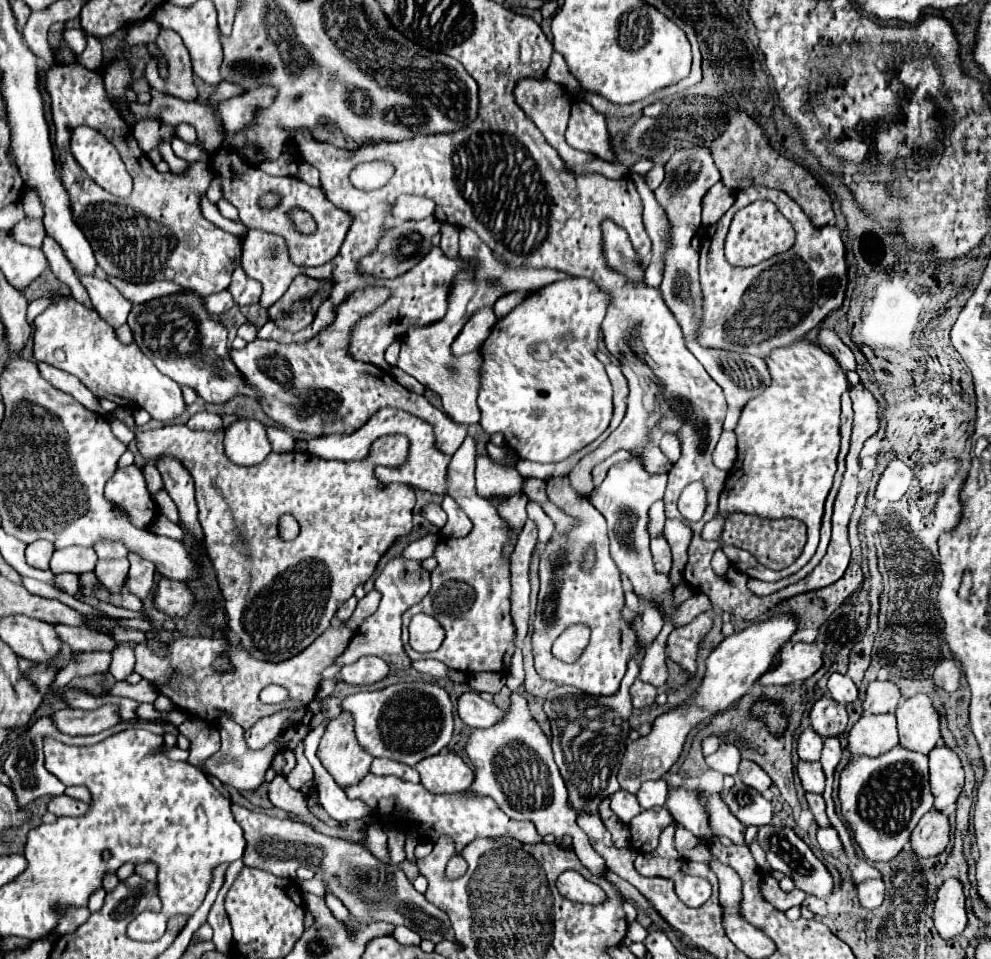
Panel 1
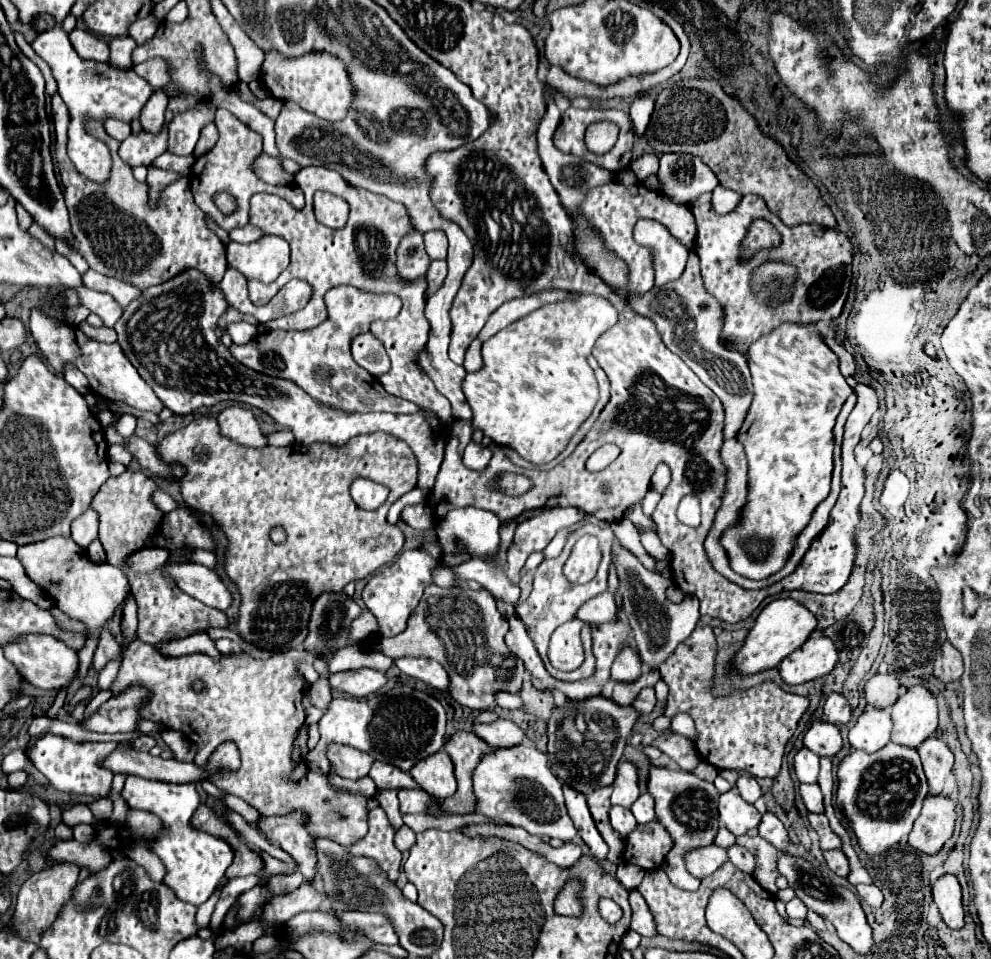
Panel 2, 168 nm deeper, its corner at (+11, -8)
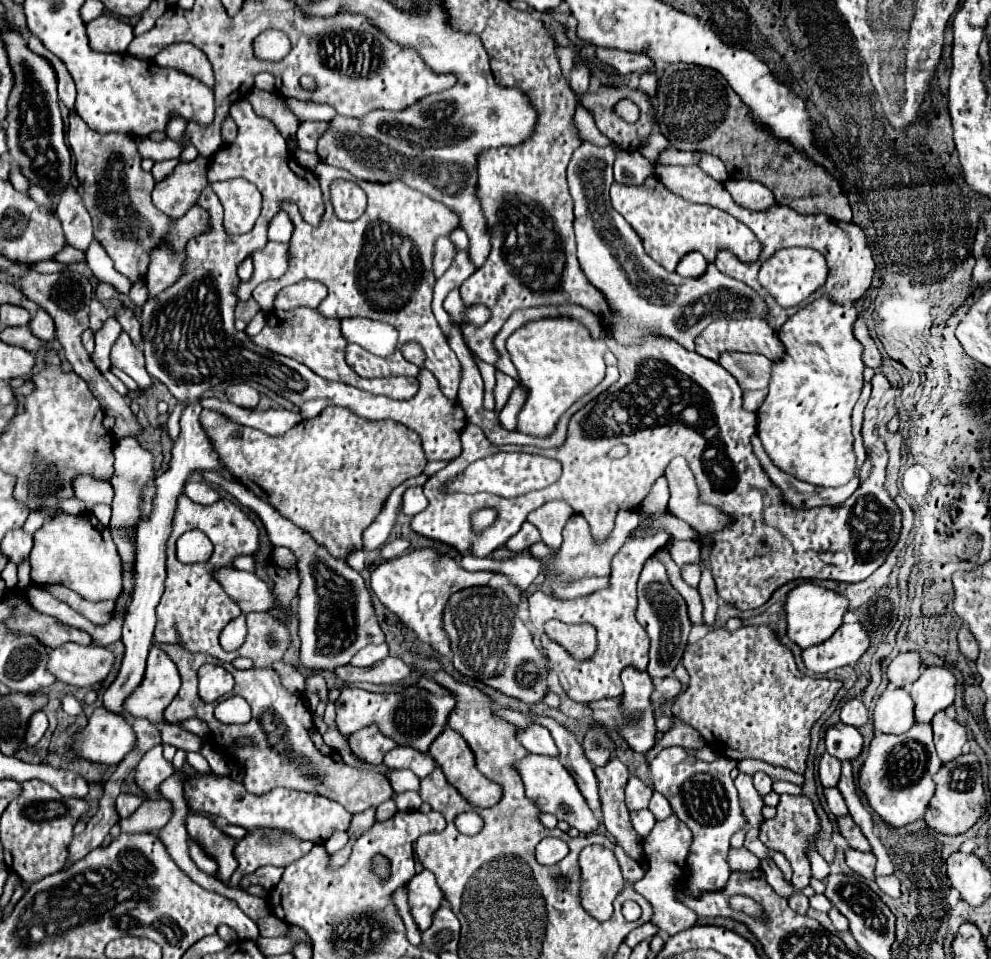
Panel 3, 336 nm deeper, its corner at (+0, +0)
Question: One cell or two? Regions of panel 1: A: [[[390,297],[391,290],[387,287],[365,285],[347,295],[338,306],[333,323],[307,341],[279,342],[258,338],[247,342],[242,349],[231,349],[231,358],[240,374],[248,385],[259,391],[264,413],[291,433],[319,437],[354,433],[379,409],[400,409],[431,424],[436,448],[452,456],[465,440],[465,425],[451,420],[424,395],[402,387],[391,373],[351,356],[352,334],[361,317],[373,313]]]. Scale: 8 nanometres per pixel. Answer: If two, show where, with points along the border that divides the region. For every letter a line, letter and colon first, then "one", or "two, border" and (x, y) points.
A: one

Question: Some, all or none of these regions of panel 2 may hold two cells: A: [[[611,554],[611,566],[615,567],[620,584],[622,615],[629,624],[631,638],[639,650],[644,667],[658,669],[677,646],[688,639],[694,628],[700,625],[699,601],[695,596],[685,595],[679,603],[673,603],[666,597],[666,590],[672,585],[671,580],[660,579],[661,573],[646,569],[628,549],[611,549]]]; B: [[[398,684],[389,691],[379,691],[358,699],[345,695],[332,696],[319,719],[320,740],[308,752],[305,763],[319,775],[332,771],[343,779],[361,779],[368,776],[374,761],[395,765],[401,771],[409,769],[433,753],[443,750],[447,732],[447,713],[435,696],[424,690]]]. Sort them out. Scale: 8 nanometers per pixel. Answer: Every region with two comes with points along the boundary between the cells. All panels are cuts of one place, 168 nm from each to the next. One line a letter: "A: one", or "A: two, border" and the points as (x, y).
A: one
B: two, border (375, 760), (358, 748), (331, 742), (326, 747), (325, 757), (332, 770)

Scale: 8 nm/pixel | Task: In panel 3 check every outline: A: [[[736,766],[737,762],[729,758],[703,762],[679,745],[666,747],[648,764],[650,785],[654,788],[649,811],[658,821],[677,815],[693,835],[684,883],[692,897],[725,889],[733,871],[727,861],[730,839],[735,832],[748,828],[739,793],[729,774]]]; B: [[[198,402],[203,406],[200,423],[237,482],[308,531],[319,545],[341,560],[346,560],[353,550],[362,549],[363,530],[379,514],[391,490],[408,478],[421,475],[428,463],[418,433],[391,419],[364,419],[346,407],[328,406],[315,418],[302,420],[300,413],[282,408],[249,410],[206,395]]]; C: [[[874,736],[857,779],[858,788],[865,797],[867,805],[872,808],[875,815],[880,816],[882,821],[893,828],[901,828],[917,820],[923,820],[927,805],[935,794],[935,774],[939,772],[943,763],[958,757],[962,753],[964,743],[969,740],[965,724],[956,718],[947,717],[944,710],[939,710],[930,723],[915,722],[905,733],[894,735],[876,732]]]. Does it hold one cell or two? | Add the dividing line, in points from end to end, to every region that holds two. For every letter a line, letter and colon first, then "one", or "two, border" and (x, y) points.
A: two, border (654, 791), (656, 790), (666, 799), (673, 813)
B: two, border (203, 407), (217, 410), (241, 424), (252, 426), (272, 435), (282, 434), (301, 420)
C: two, border (930, 723), (934, 747), (942, 763)

